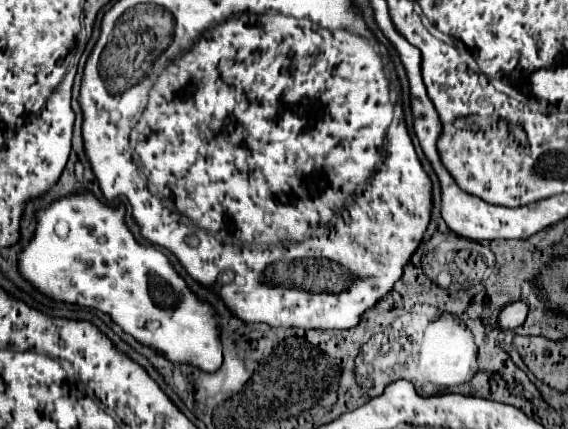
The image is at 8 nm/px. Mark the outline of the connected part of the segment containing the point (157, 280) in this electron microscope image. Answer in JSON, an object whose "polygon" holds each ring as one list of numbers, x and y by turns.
{"polygon":[[74,195,74,197,68,197,68,199,60,199,60,201,54,201,46,211,40,211,38,213,38,227,36,227,36,233,34,233,34,239,32,243,24,249,22,253,22,259,18,263,20,267,20,273,24,275,24,279,28,279,36,289,40,289,44,295,52,295,54,299,60,299,60,301,70,301,70,303,80,303,80,305,86,305,86,307,96,307,104,313,108,313,116,324,119,325,124,331,128,331,139,343,142,345,150,345,150,347,156,347,160,353,166,355,166,359,170,359,172,363,188,363,188,365,194,365,202,371,216,371,220,365,222,365,222,345,220,345,220,337,218,337,218,319,214,315,214,309,208,305,208,303,202,303,184,283,184,279,172,269,170,261,166,259,166,255,162,255,162,251,154,249,154,247,144,247,140,245,134,235,128,231,126,223,124,223,124,207,120,209,112,209,104,203,100,203,94,195]]}

